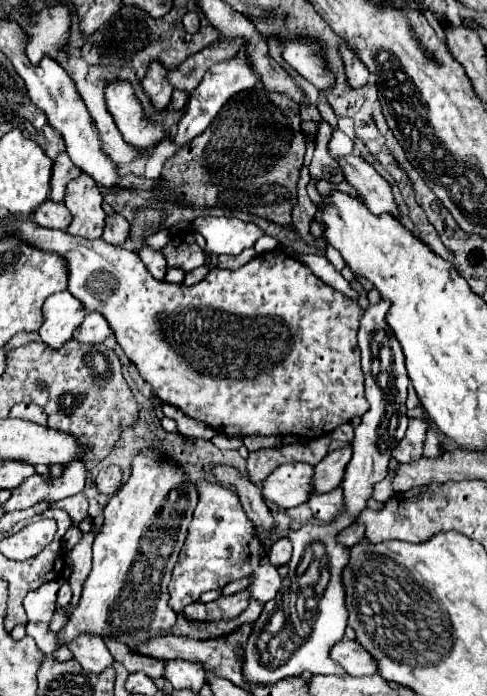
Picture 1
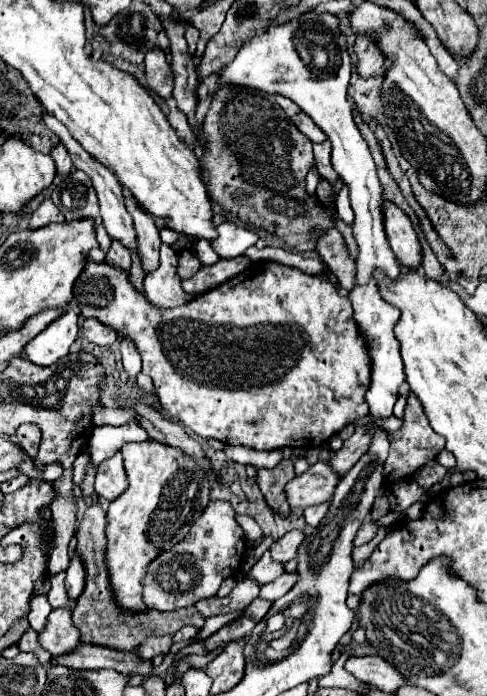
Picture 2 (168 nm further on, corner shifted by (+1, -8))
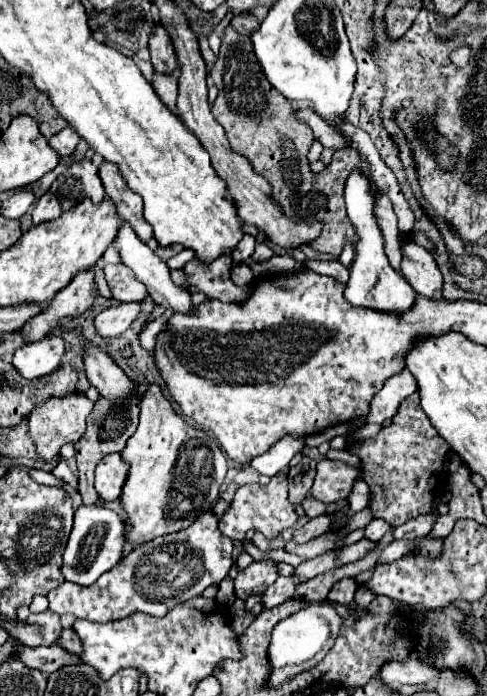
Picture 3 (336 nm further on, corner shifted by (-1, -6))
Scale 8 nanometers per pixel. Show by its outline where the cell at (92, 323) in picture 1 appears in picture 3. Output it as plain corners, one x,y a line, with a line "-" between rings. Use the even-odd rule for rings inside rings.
119,304
115,308
107,308
95,316
95,330
101,338
115,338
121,336
129,324
137,318
139,314
139,304

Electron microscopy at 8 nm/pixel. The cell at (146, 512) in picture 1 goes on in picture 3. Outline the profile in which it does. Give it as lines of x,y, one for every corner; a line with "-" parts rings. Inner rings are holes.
149,386
141,398
141,416
137,432
127,440
125,450
121,452
123,460
129,464
127,482
121,492
121,506
127,512
127,542
133,548
139,548
151,542
157,536
173,534
191,526
191,522
201,516
201,512
209,512
219,498
219,486
227,474
225,454
219,442
207,432
189,426
181,416
175,414
169,400
161,394
157,386

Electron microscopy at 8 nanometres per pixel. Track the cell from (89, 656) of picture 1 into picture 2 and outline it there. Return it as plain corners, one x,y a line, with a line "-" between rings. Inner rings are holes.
57,608
47,616
45,628
39,632
39,644
51,656
61,656
81,642
77,642
77,630
71,624
71,612
65,608

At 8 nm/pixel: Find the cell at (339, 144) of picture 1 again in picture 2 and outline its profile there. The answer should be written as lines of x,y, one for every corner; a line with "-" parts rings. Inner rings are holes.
344,184
344,187
339,192
336,201
336,210
339,215
339,217
347,224
352,224
354,220
354,213
350,206
350,200
349,200
349,190
347,188
347,185

